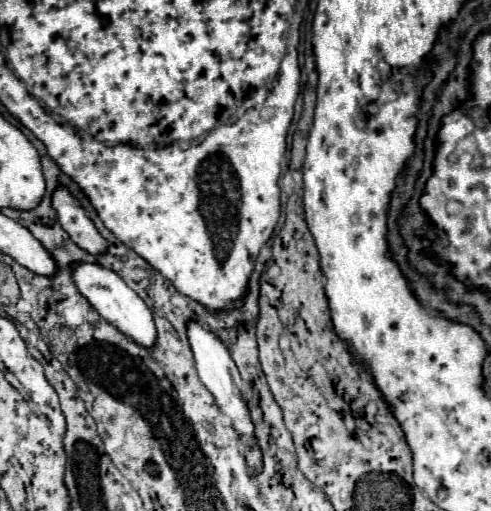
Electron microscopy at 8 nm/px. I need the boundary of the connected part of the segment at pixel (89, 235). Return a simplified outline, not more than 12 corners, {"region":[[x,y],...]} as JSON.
{"region":[[64,191],[62,199],[64,231],[88,253],[104,253],[106,239],[92,219]]}

